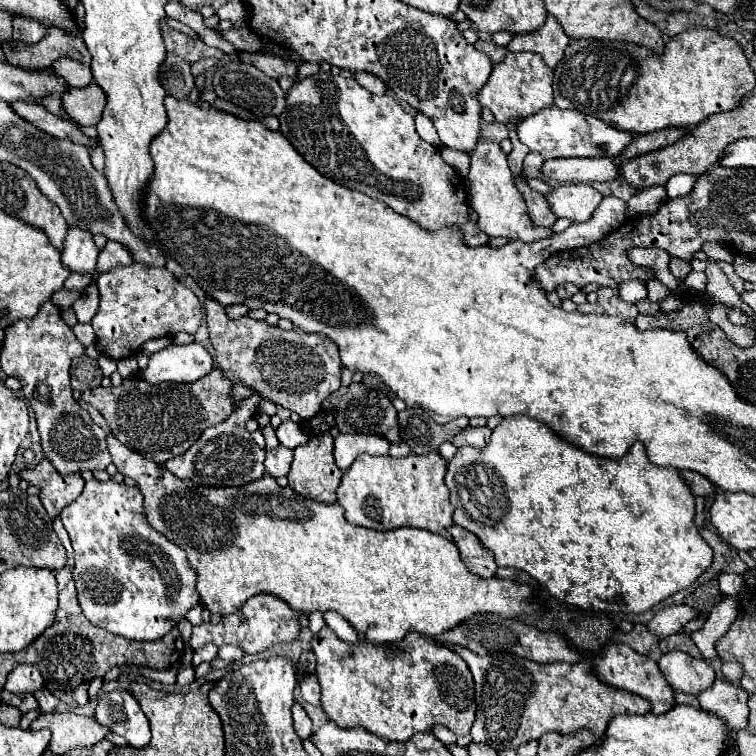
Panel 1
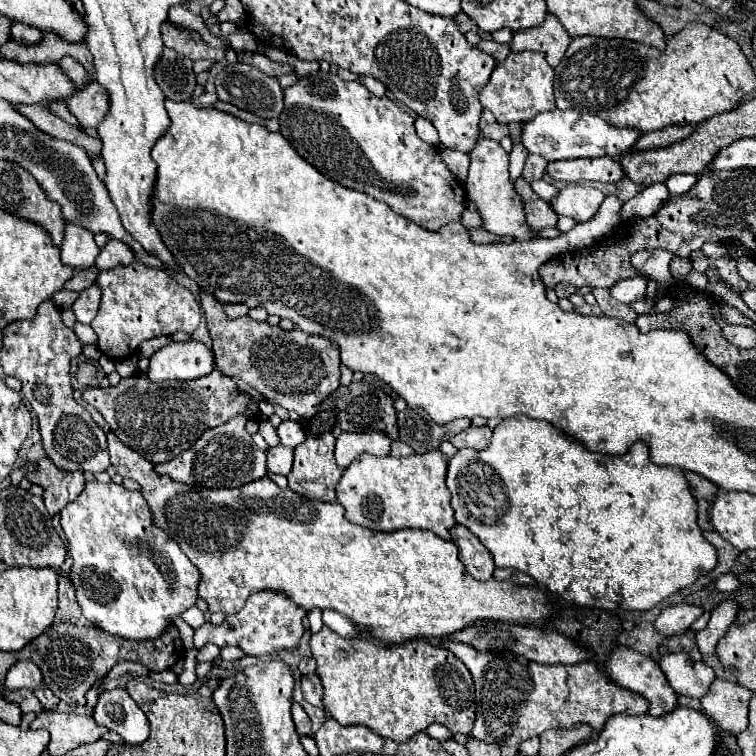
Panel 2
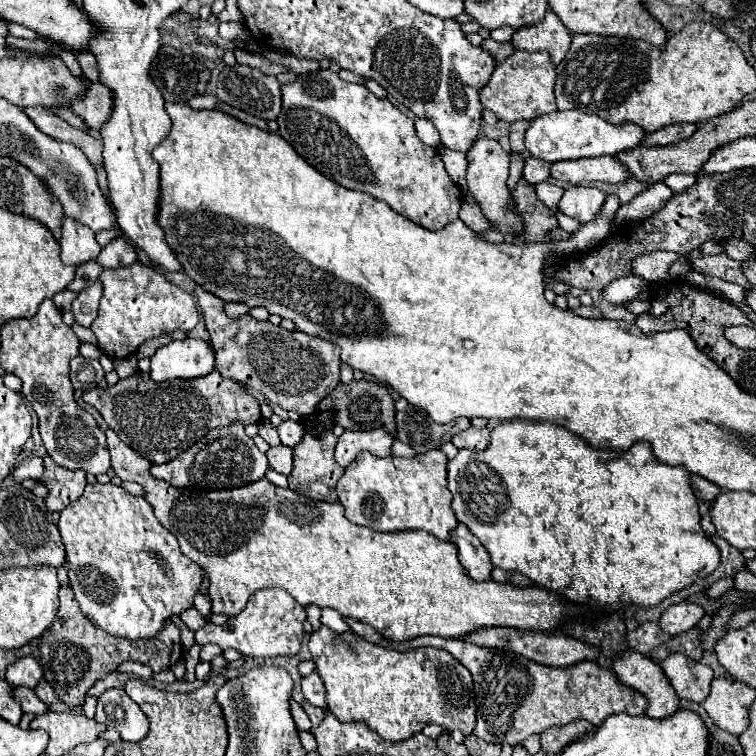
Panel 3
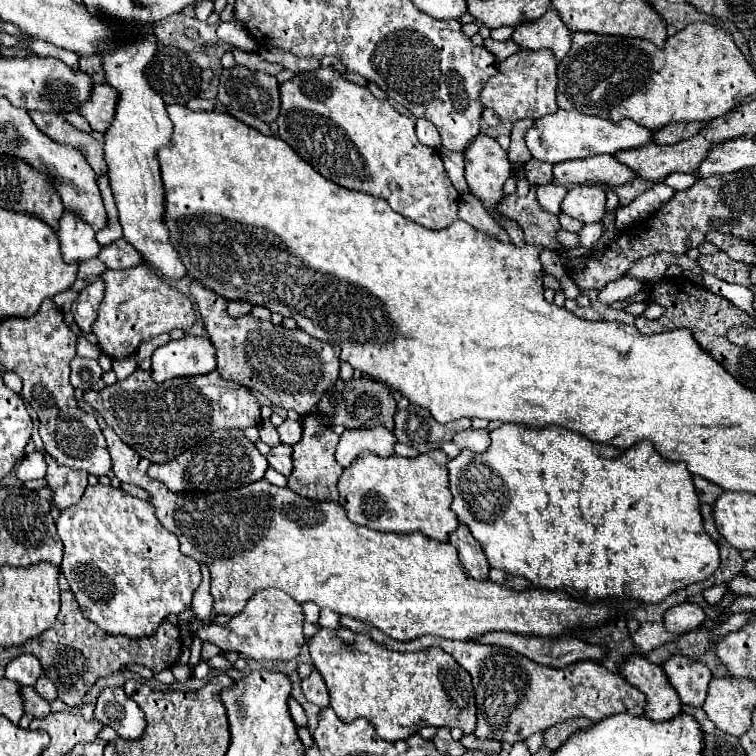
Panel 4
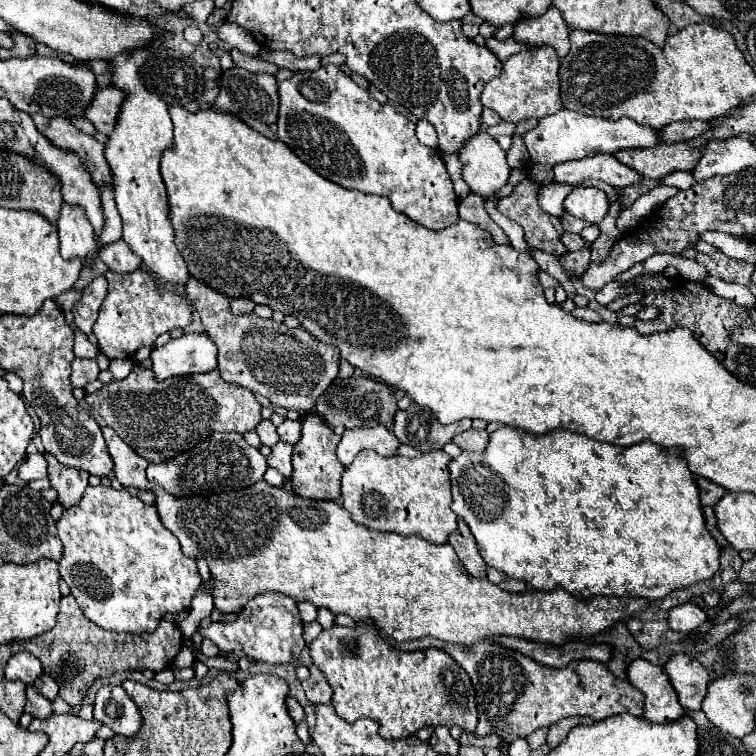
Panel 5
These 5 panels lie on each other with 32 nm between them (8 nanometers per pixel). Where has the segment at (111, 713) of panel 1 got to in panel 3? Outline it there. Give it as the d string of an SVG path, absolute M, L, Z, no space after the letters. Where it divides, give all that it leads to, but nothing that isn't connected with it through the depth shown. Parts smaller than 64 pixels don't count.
M110 688L98 698L96 716L98 722L114 728L122 740L138 742L148 732L146 714L130 700L124 688Z

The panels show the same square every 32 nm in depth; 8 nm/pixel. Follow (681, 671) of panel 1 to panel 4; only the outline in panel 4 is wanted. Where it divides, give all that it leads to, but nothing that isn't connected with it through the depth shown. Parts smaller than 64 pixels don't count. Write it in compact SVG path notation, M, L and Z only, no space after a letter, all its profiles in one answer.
M680 654L668 658L662 668L670 684L678 692L680 702L700 708L706 698L708 682L712 680L712 672L704 664Z

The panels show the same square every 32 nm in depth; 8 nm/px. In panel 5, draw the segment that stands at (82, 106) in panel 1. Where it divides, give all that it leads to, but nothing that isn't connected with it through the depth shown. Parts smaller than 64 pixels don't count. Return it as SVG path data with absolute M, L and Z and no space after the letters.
M98 88L94 102L88 106L88 120L96 126L102 134L112 134L112 128L116 126L120 104L124 102L124 90L118 88Z

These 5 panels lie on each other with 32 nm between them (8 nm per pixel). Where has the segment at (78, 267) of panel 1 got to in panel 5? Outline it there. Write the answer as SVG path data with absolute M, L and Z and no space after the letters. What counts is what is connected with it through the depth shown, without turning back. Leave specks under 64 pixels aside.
M62 204L60 220L56 222L60 234L60 254L64 260L86 258L94 254L94 232L92 224L88 224L88 216L84 216L82 208Z

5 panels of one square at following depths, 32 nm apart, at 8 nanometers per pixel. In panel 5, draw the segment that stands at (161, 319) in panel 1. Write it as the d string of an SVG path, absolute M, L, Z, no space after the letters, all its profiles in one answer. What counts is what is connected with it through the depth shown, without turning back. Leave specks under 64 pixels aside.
M136 270L126 276L108 272L104 278L108 280L108 296L100 306L94 334L98 338L100 352L108 360L132 358L138 348L152 346L160 334L190 324L192 308L188 300L174 292L158 288L152 274L142 270Z

